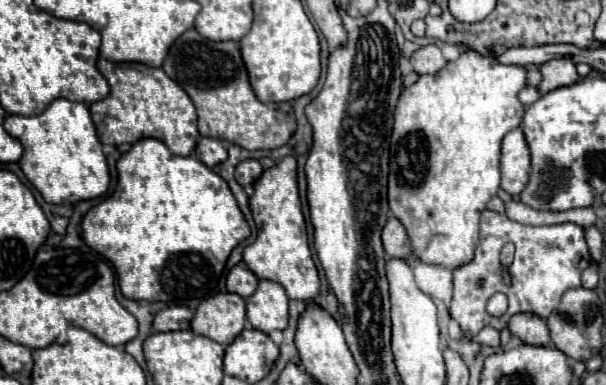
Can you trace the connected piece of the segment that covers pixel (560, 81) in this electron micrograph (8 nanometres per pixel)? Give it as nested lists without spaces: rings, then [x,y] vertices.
[[[554,59],[544,65],[540,65],[542,81],[538,85],[540,95],[546,95],[548,91],[554,91],[558,87],[566,87],[578,81],[576,65],[572,59]]]

